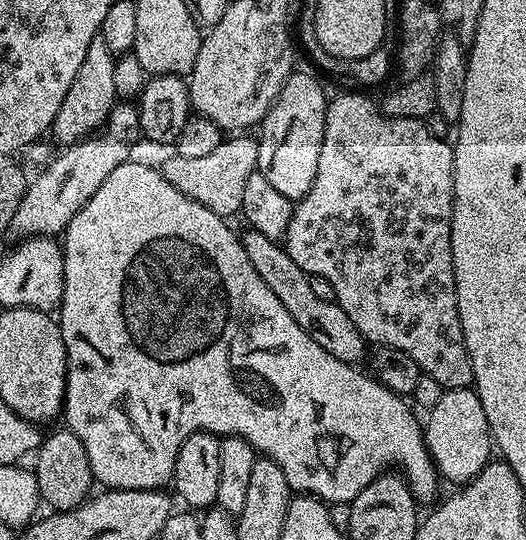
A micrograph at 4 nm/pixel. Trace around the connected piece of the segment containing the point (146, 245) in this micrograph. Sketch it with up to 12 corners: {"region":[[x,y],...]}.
{"region":[[138,159],[62,234],[61,417],[108,490],[191,433],[296,494],[493,438],[317,347],[242,240]]}

